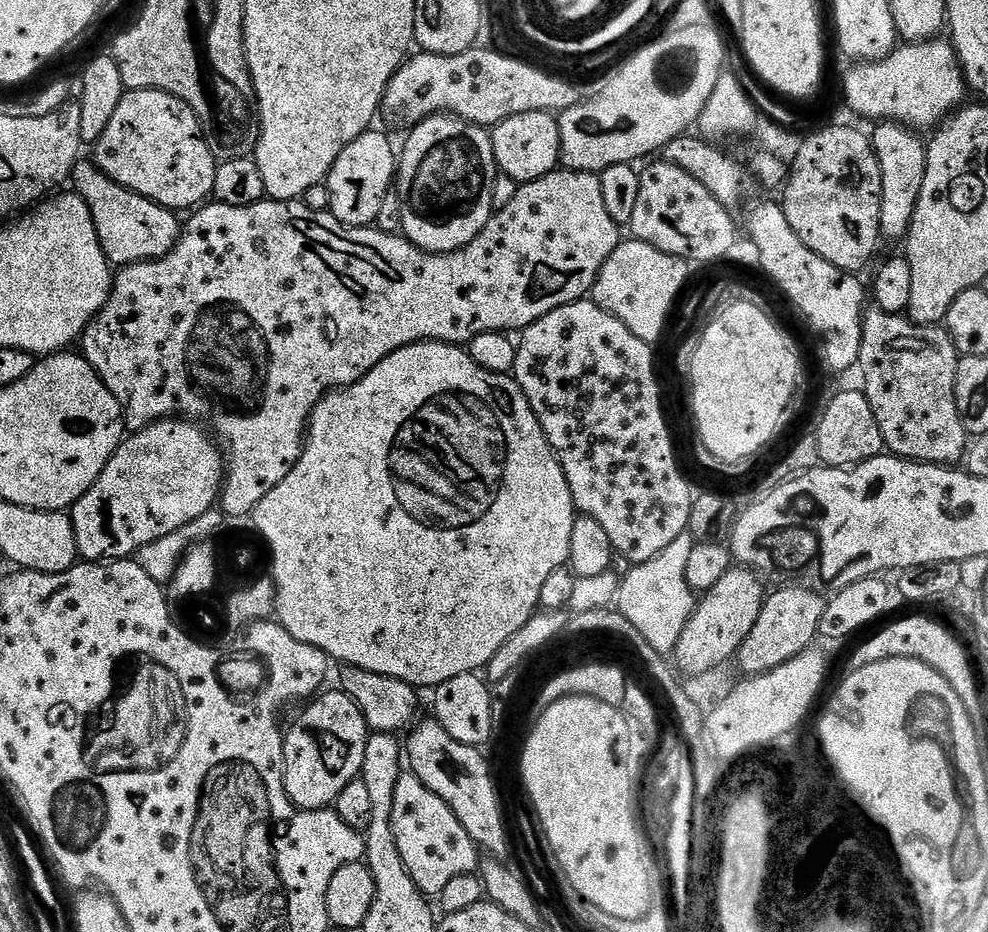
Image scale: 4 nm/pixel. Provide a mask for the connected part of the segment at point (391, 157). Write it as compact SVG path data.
M369 130L354 138L354 142L350 142L350 146L346 146L342 154L338 154L338 162L334 162L326 181L330 190L332 215L343 224L355 228L375 225L378 210L382 210L382 202L386 202L386 198L393 191L394 181L398 176L397 149L392 149L386 133L376 131Z

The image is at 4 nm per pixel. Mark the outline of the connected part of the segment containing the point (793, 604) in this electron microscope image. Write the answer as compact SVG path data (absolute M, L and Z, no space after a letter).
M789 584L780 588L765 597L761 614L758 614L753 629L737 652L736 663L745 675L764 674L784 665L817 641L823 611L828 605L827 599L815 589Z

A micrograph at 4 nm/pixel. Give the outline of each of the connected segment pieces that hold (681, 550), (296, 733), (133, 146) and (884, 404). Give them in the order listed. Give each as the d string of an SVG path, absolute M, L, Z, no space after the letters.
M683 532L658 558L631 565L619 581L618 611L642 632L654 650L663 654L675 653L682 630L686 630L686 622L690 622L698 603L697 593L686 582L686 562L696 543L691 532Z
M343 690L335 691L317 695L284 737L286 794L305 812L332 808L338 794L359 777L362 758L366 758L366 742L370 735L366 718Z
M134 88L125 91L122 102L118 102L118 110L114 110L114 118L110 118L110 126L106 126L102 138L96 141L94 151L94 162L114 182L150 198L163 208L192 210L203 205L212 196L218 161L204 141L200 119L185 100L160 88Z
M873 307L871 310L865 311L859 363L865 375L865 390L863 393L874 410L874 418L878 418L878 430L882 430L884 447L891 455L901 456L903 460L917 460L920 464L942 464L945 466L959 465L956 463L958 463L959 460L961 463L961 461L965 459L966 449L970 444L970 436L969 433L964 430L964 423L960 417L958 402L956 401L956 375L958 374L958 362L960 361L960 357L961 355L956 351L950 334L943 327L935 324L916 324L913 320L910 320L907 315L901 314L895 316L889 312L883 312L881 308L878 307Z

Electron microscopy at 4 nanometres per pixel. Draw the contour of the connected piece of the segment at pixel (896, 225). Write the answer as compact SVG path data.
M880 122L870 132L872 149L878 158L882 174L882 206L880 207L880 234L885 241L900 240L907 237L914 210L918 206L918 194L922 194L922 178L926 178L928 146L919 131L907 124Z

